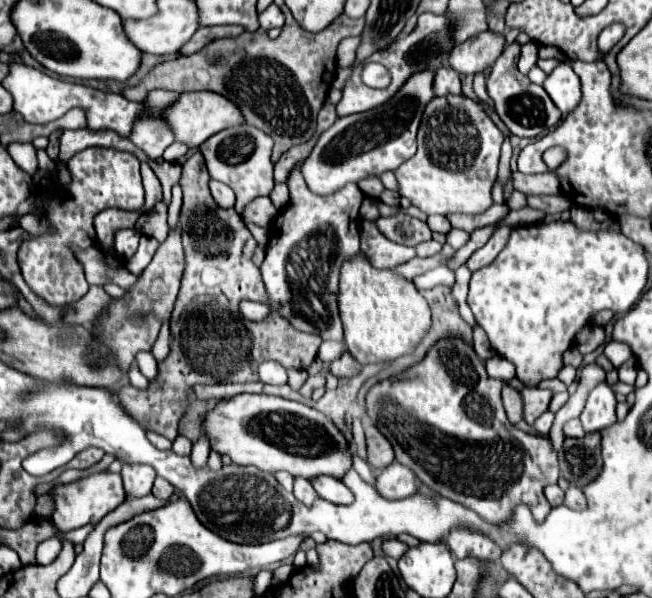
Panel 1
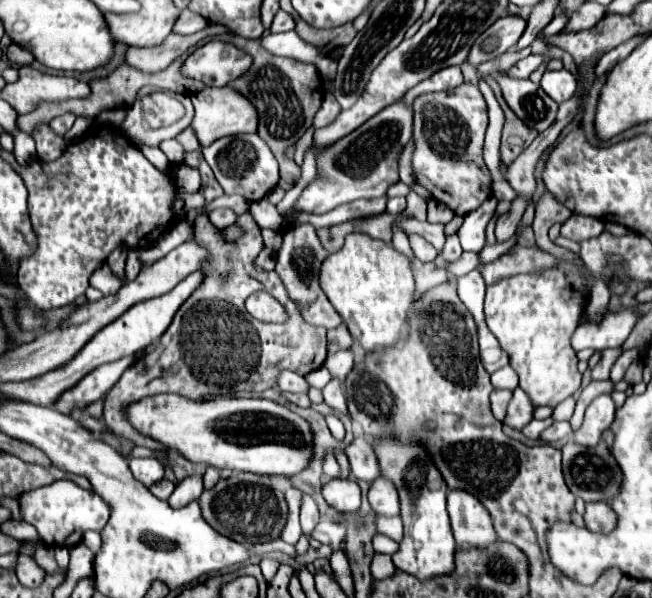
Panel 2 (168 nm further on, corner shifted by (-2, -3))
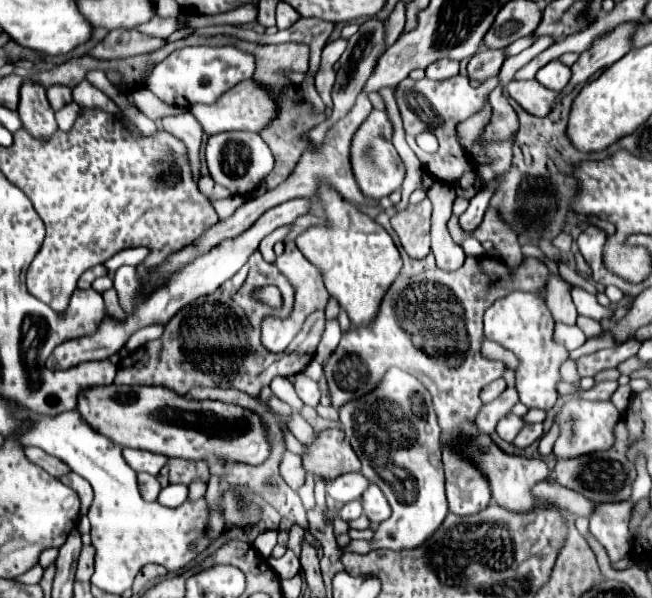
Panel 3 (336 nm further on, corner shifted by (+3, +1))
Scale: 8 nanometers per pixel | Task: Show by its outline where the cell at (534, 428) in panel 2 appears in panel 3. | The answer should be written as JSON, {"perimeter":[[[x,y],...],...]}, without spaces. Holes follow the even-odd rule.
{"perimeter":[[[507,415],[507,417],[503,417],[503,419],[497,423],[497,433],[499,433],[501,439],[505,439],[505,441],[513,441],[515,435],[521,431],[523,425],[525,425],[525,419],[523,419],[523,417]]]}

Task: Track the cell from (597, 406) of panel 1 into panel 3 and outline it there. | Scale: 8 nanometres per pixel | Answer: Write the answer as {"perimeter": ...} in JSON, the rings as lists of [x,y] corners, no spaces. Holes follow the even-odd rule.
{"perimeter":[[[569,399],[561,413],[557,415],[557,423],[561,425],[561,435],[555,441],[553,453],[557,459],[577,457],[593,451],[603,451],[613,445],[613,427],[619,421],[621,413],[613,407],[611,401],[585,401],[585,399]]]}

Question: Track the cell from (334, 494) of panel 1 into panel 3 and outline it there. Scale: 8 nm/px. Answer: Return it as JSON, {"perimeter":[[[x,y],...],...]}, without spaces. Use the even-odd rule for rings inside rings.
{"perimeter":[[[347,473],[347,475],[341,475],[333,481],[329,481],[327,493],[335,501],[349,503],[349,501],[359,499],[363,495],[363,491],[367,489],[367,485],[369,485],[369,479],[365,479],[361,473]]]}

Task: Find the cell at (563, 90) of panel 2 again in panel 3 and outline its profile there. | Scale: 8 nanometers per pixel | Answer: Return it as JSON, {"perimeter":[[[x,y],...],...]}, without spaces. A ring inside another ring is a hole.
{"perimeter":[[[559,61],[547,63],[547,65],[541,67],[541,71],[537,73],[537,81],[539,81],[543,87],[551,89],[551,91],[561,91],[561,89],[567,85],[569,77],[571,77],[569,67],[563,65],[563,63],[559,63]]]}

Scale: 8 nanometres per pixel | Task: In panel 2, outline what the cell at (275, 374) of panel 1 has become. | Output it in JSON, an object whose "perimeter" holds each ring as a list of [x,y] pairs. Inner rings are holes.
{"perimeter":[[[284,371],[278,377],[278,389],[280,391],[290,391],[290,393],[308,393],[310,385],[302,375],[296,375],[292,371]]]}

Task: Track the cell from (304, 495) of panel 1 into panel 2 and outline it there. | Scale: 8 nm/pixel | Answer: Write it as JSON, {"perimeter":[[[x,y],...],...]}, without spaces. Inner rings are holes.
{"perimeter":[[[304,495],[302,511],[300,511],[300,525],[302,525],[302,533],[304,533],[304,535],[310,535],[318,521],[320,521],[320,513],[318,513],[316,503],[312,501],[312,497]]]}

